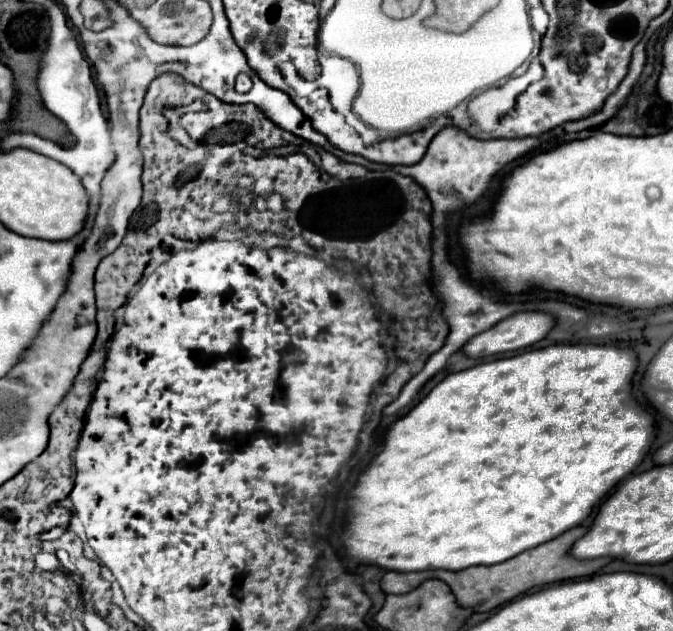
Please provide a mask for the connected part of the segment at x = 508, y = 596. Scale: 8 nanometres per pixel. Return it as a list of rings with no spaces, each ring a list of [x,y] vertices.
[[[575,527],[559,537],[555,537],[555,541],[547,541],[535,549],[529,549],[527,553],[521,553],[519,557],[513,557],[511,561],[499,563],[499,565],[489,565],[489,567],[469,567],[463,571],[443,571],[443,569],[435,569],[435,571],[419,571],[419,573],[385,573],[381,579],[381,589],[383,593],[393,593],[393,595],[403,595],[409,593],[411,589],[415,589],[417,585],[421,585],[427,579],[441,579],[443,583],[447,583],[453,591],[453,595],[457,597],[457,603],[461,607],[471,607],[473,611],[485,613],[485,611],[493,611],[495,607],[519,597],[521,593],[531,591],[533,587],[539,585],[549,585],[555,581],[567,581],[567,579],[577,579],[577,577],[589,577],[593,573],[597,573],[603,565],[607,565],[611,559],[587,559],[587,561],[577,561],[573,557],[567,555],[569,547],[583,537],[587,531],[587,527]]]

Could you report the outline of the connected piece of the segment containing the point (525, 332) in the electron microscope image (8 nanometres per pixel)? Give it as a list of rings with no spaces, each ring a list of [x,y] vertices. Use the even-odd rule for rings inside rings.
[[[517,313],[507,317],[499,325],[479,333],[479,337],[463,345],[461,351],[471,359],[519,351],[539,343],[551,331],[553,323],[553,317],[545,313]]]

